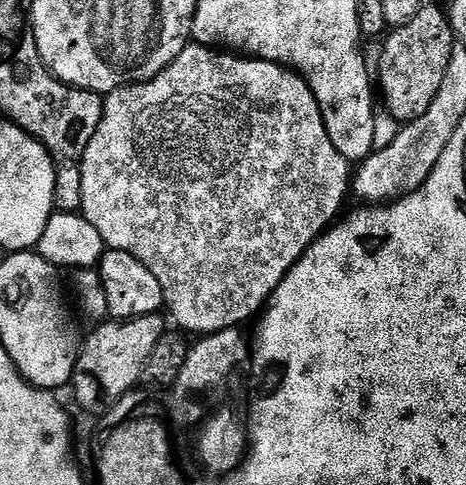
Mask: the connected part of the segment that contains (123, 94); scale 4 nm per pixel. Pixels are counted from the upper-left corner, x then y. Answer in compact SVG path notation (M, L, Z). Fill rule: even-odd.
M187 45L187 46L186 46L186 48L184 48L184 49L183 49L183 50L182 50L182 52L181 52L181 53L180 53L180 57L176 57L176 61L172 61L172 65L168 65L168 69L164 69L164 73L160 73L160 74L159 74L159 75L158 75L158 76L156 76L156 78L155 78L155 79L150 79L150 80L148 80L148 82L146 82L146 83L128 83L128 84L126 84L126 86L124 86L124 87L121 87L121 88L120 88L120 89L116 89L116 90L115 90L115 91L111 91L111 92L110 92L110 94L109 94L109 95L107 95L107 96L105 96L105 99L104 99L104 106L103 106L103 109L102 109L102 120L101 120L101 121L100 121L100 125L99 125L99 126L98 126L98 128L96 128L96 129L95 129L95 130L94 130L94 132L93 132L93 133L92 133L92 134L91 134L91 135L90 135L90 136L89 136L89 139L88 139L88 142L87 142L87 143L86 143L86 144L85 144L85 146L86 146L86 145L87 145L87 147L86 147L86 152L84 152L84 153L83 153L83 155L82 155L82 207L80 207L80 211L81 211L81 214L83 214L83 215L85 215L85 217L86 217L86 220L88 220L88 222L90 222L90 223L91 223L91 224L92 224L92 225L96 225L96 233L100 233L100 237L101 237L101 238L102 238L102 239L103 239L103 240L104 240L104 241L105 241L105 242L106 242L106 245L107 245L107 248L109 248L109 250L112 250L112 251L123 251L123 252L124 252L124 253L132 253L132 257L136 257L136 258L137 258L137 259L139 259L139 260L140 260L140 262L142 262L142 264L144 264L144 265L145 265L145 267L146 267L146 268L148 268L148 270L149 270L149 271L151 271L151 272L152 272L152 273L153 273L153 275L154 275L154 276L155 276L155 277L156 277L156 281L160 281L160 289L161 289L161 290L162 290L162 297L163 297L163 300L164 300L164 303L165 303L165 306L166 306L166 307L167 307L167 308L168 308L168 311L169 311L169 307L170 307L170 315L171 315L171 316L170 316L170 315L169 315L169 318L170 318L170 319L171 319L171 320L173 320L173 319L172 319L172 318L174 318L174 319L175 319L175 321L176 321L176 322L178 322L178 323L179 323L179 325L180 325L180 326L178 326L178 327L179 327L179 328L181 328L181 330L182 330L182 331L183 331L183 332L186 332L186 333L189 333L189 332L188 332L188 331L202 331L202 332L198 332L198 333L213 333L213 332L216 332L216 331L223 331L223 330L224 330L224 329L228 329L228 328L229 328L229 327L238 327L238 326L239 326L239 325L242 325L242 322L244 322L244 321L245 321L245 319L250 319L250 318L252 318L252 317L253 317L253 315L254 315L254 314L255 314L255 315L254 315L254 318L255 318L255 316L257 316L257 315L258 315L258 314L259 314L259 312L261 312L261 311L262 311L262 310L263 310L263 308L265 308L265 307L266 307L266 306L267 306L267 303L268 303L268 300L269 300L269 298L270 298L270 296L271 296L271 295L273 295L273 294L275 294L275 292L277 292L277 290L278 290L278 286L279 286L279 285L280 285L280 281L281 281L281 280L282 280L282 279L285 279L285 277L286 277L286 274L287 274L287 273L289 273L289 271L293 271L293 269L294 269L294 264L295 264L295 263L297 263L297 262L299 262L299 260L301 260L301 258L302 258L302 256L303 256L303 255L305 255L305 254L307 254L307 252L309 252L309 250L310 250L310 248L311 248L311 246L312 246L312 244L313 244L313 243L314 243L314 242L315 242L315 240L317 240L317 239L318 239L318 238L319 238L319 236L321 236L321 235L322 235L322 234L323 234L323 232L325 232L325 231L326 231L326 230L327 230L327 228L329 228L329 227L330 227L330 226L331 226L331 224L333 224L333 223L334 223L334 222L335 222L335 219L336 219L336 216L334 216L334 214L336 214L336 213L337 213L337 211L338 211L338 210L340 210L340 209L341 209L341 207L342 207L342 202L344 202L344 201L345 201L345 199L346 199L346 195L347 195L347 199L348 199L348 192L349 192L349 191L350 191L350 190L351 190L351 187L352 187L352 167L351 167L351 164L350 164L350 163L349 163L349 162L348 162L348 161L347 161L347 159L345 159L345 158L344 158L344 157L343 157L343 156L342 156L342 155L341 155L341 154L340 154L340 153L339 153L339 151L338 151L338 150L337 150L337 149L336 149L336 145L334 145L334 144L333 144L333 143L332 143L332 137L328 137L328 129L327 129L327 128L326 128L326 125L325 125L325 123L324 123L324 117L323 117L323 116L322 116L322 110L321 110L321 109L320 109L320 105L319 105L319 104L318 104L318 102L317 102L317 101L316 101L316 97L315 97L315 96L314 96L314 94L313 94L313 93L312 93L312 89L311 89L311 88L310 88L310 86L309 86L309 85L308 85L308 84L306 84L306 81L305 81L305 79L303 79L303 78L302 78L302 76L301 76L301 75L299 75L299 74L298 74L298 72L296 72L296 71L291 71L291 70L290 70L290 68L289 68L289 67L282 67L282 66L280 66L280 65L279 65L279 64L278 64L278 63L270 63L270 62L269 62L269 61L267 61L267 60L266 60L266 59L255 59L255 58L253 58L253 57L239 57L239 56L238 56L238 55L237 55L237 54L234 54L234 53L223 53L223 52L222 52L222 51L221 51L221 50L218 50L218 49L211 49L211 48L209 48L209 47L204 47L204 46L201 46L201 45Z

